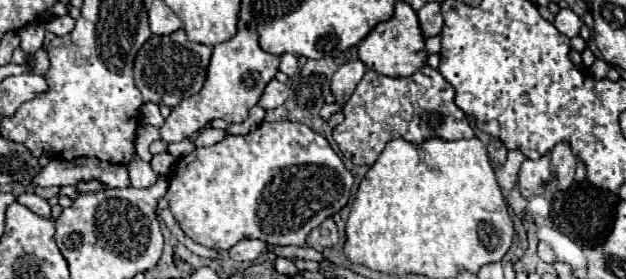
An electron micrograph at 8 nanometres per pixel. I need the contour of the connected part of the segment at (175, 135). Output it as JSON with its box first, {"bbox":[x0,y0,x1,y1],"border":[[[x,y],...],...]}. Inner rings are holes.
{"bbox":[159,29,281,143],"border":[[[239,29],[233,39],[213,47],[203,89],[171,109],[171,115],[159,127],[161,139],[165,143],[179,143],[191,137],[193,133],[205,129],[207,123],[213,119],[223,119],[229,125],[243,123],[249,115],[249,109],[259,103],[267,83],[275,77],[275,71],[279,69],[279,61],[281,59],[277,55],[269,55],[259,47],[257,35],[253,31]]]}

